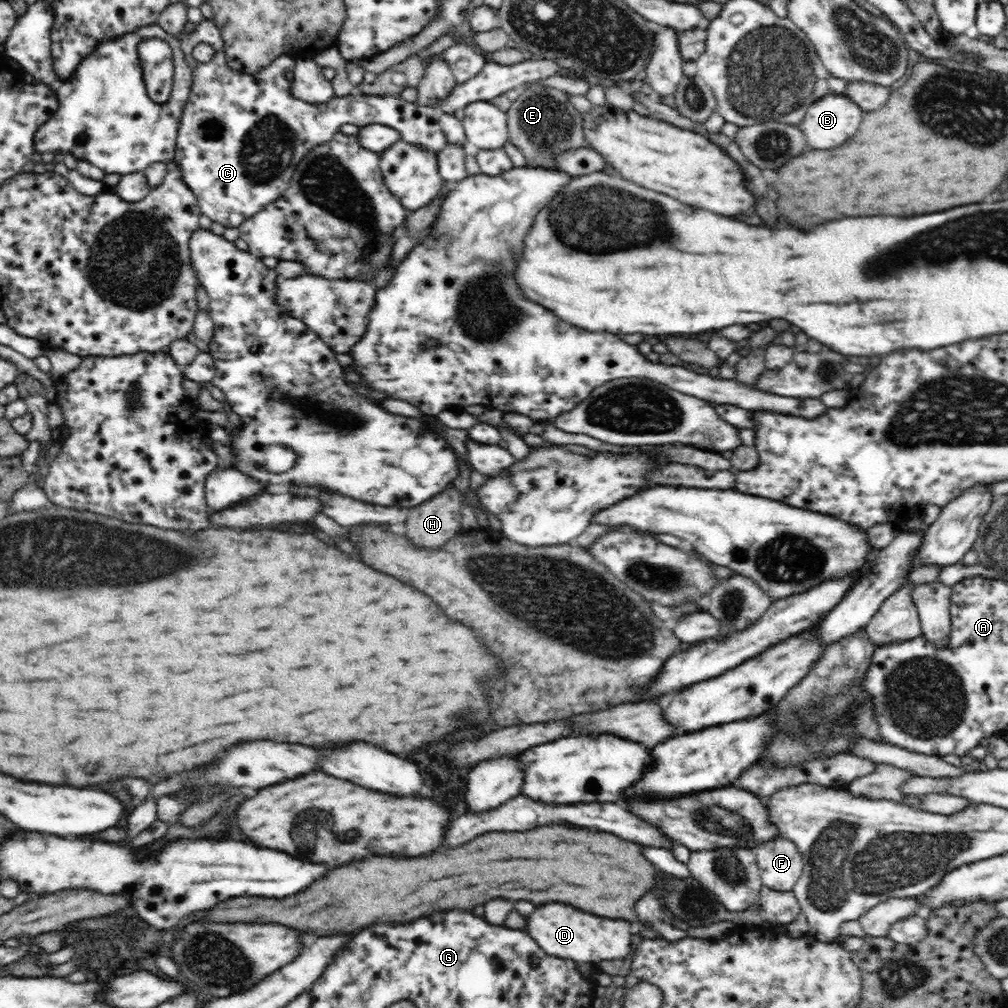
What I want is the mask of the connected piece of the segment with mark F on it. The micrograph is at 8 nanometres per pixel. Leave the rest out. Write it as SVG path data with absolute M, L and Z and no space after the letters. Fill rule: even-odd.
M776 837L753 848L763 886L790 892L802 874L804 859L799 848L783 837Z

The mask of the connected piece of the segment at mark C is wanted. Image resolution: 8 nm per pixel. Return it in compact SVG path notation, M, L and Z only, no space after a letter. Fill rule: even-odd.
M202 19L191 33L181 36L180 42L186 62L192 69L192 90L182 110L173 162L181 172L183 183L196 196L201 214L225 228L239 228L254 214L282 198L283 192L290 186L297 164L312 148L332 140L342 124L359 127L388 125L400 133L402 141L434 153L440 152L448 143L439 123L443 112L418 102L407 102L402 97L364 94L334 96L326 104L310 104L300 100L292 95L290 80L286 78L286 72L294 68L295 59L292 57L279 56L270 66L254 73L234 71L228 66L221 32L212 19ZM200 42L214 48L214 56L208 63L200 63L192 57L192 49Z

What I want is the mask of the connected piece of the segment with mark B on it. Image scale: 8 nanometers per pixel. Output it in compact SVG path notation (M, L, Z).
M829 93L810 105L798 128L816 150L830 150L844 144L858 132L862 110L845 94Z

